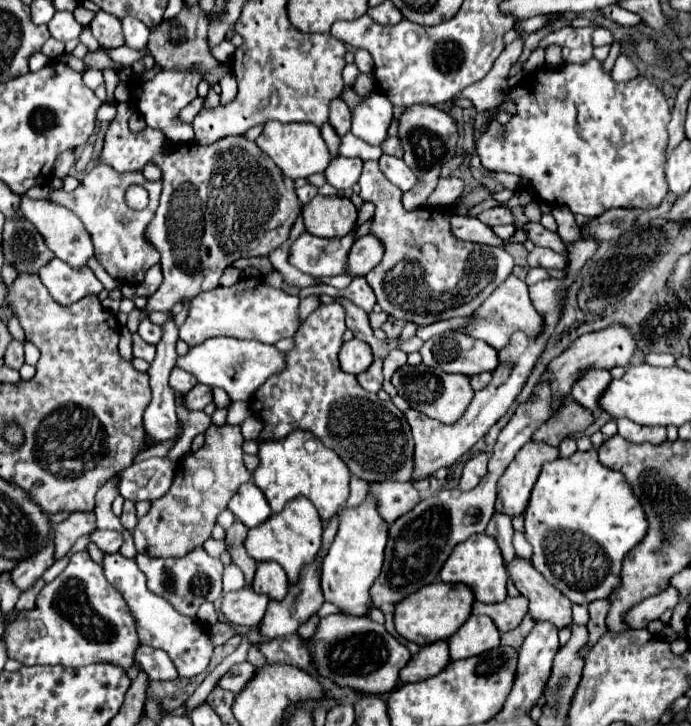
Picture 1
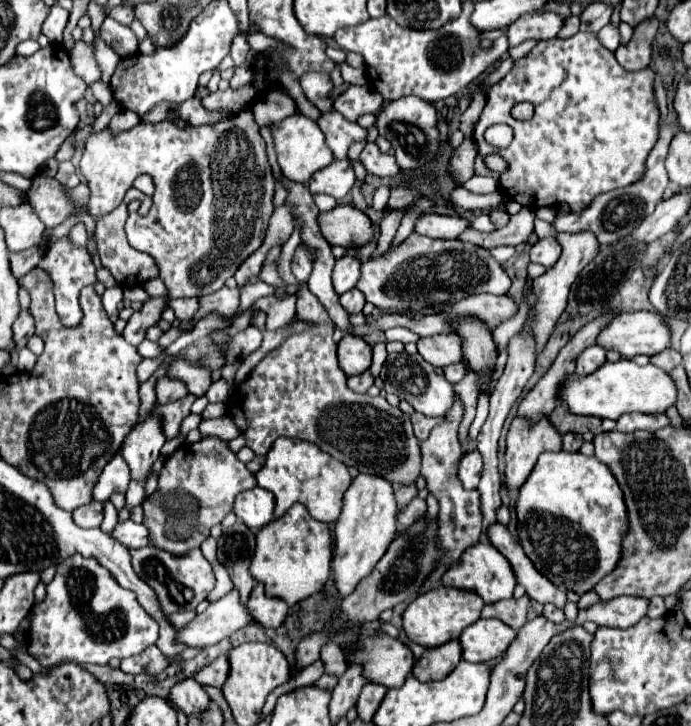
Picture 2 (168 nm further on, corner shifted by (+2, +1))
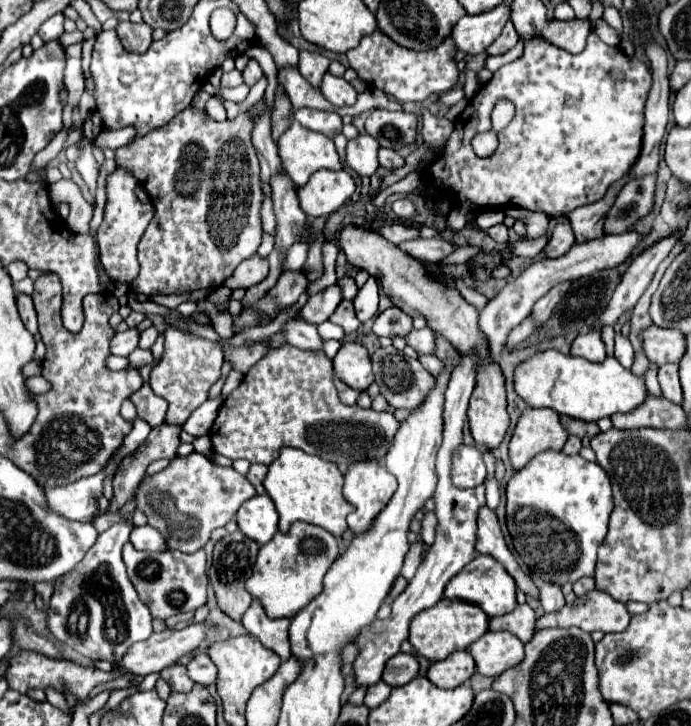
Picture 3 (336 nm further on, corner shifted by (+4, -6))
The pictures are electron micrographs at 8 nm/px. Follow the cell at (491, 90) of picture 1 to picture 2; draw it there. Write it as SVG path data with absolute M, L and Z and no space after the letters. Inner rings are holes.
M536 10L530 14L522 14L522 18L518 18L508 26L510 46L516 46L528 38L550 40L562 30L562 26L564 26L564 18L556 12Z

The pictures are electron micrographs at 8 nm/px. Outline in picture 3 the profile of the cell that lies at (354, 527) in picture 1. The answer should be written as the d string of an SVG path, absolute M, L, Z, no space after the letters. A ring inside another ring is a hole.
M360 461L356 465L350 465L344 479L344 499L354 507L354 511L348 515L348 527L354 535L366 533L372 527L378 513L388 505L388 501L396 493L396 479L384 469L384 463L380 461Z

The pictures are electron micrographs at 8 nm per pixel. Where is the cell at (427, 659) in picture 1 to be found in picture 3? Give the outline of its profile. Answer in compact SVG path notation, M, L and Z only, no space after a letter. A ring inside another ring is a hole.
M454 651L446 659L436 661L428 667L426 677L442 689L454 689L456 685L464 683L470 679L474 673L474 661L468 651Z

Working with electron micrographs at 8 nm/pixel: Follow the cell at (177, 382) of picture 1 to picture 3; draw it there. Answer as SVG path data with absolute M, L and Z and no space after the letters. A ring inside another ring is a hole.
M144 383L142 389L132 395L132 401L138 409L138 415L144 417L144 421L148 421L150 427L156 427L164 421L168 411L168 401L158 397L148 383Z

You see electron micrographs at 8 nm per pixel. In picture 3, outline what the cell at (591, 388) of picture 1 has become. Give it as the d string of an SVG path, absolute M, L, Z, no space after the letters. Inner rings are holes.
M588 331L584 335L578 335L572 343L572 351L574 357L584 357L592 363L602 363L606 359L606 351L604 351L604 343L600 339L598 331Z

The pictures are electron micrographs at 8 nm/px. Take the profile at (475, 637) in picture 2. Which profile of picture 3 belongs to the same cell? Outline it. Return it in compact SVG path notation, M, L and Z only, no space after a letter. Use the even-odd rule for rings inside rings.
M488 631L468 651L476 661L476 671L488 677L498 677L524 659L524 643L508 631Z

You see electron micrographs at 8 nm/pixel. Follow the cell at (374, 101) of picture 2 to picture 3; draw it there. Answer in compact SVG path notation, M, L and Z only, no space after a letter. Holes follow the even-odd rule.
M330 73L324 75L320 91L334 107L352 107L358 97L354 87L344 77L334 77Z

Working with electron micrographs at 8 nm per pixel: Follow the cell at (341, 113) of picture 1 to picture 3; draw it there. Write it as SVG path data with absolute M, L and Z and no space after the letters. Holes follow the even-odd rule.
M300 51L300 65L298 65L298 71L300 75L314 87L314 89L320 89L320 81L322 77L326 75L328 71L328 65L330 65L330 59L320 55L320 53L310 53L310 51Z

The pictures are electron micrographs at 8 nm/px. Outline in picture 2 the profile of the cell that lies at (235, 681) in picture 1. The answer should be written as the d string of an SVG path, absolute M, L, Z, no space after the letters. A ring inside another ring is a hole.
M218 656L214 662L210 662L208 666L200 668L194 672L194 678L202 684L202 686L216 686L222 688L226 678L228 678L228 660L226 656Z

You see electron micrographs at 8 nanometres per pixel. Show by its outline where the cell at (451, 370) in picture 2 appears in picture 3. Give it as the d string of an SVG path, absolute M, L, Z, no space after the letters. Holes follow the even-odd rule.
M428 355L428 357L418 357L420 359L420 363L422 363L422 367L426 369L426 371L430 371L434 377L438 377L444 369L446 369L446 365L436 357L436 355Z

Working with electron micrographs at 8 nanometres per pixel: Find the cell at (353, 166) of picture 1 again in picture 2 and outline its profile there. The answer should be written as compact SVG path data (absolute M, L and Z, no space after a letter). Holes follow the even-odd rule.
M334 160L330 166L312 174L308 188L312 194L330 194L342 200L354 186L356 176L348 160Z

